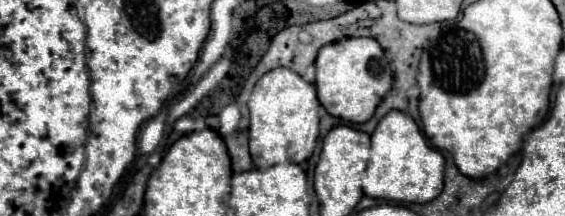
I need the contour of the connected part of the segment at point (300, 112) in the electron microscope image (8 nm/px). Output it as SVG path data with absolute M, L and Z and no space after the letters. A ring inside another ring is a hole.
M278 67L260 77L248 101L250 109L250 155L258 169L268 169L270 165L282 161L302 163L306 161L319 136L319 122L325 108L316 97L312 83L306 83L298 73Z

